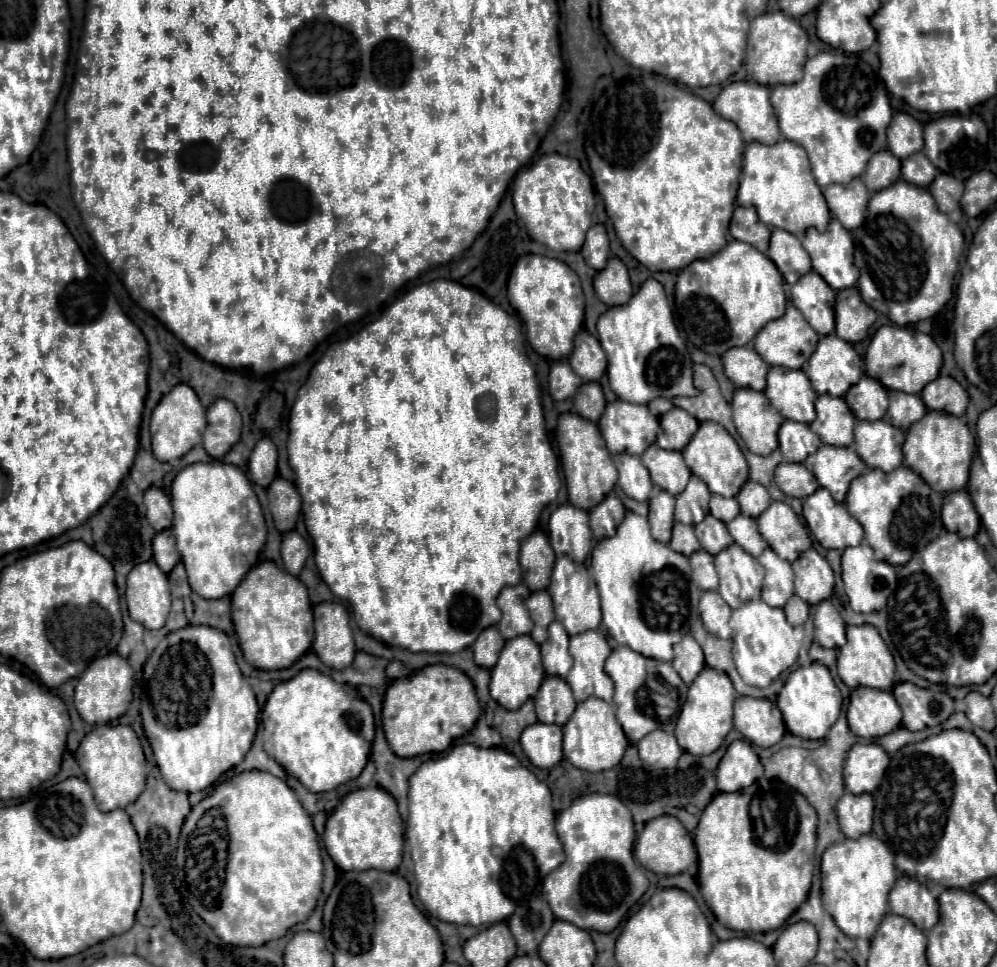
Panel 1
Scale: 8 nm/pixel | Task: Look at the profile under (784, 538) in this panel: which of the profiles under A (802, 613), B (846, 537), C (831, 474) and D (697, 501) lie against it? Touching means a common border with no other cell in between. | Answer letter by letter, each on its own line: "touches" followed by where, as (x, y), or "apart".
A: apart
B: touches (806, 527)
C: apart
D: apart

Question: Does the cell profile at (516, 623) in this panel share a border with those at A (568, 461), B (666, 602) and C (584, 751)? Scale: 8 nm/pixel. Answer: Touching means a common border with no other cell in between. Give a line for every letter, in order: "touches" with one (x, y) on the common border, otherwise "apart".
A: apart
B: apart
C: apart

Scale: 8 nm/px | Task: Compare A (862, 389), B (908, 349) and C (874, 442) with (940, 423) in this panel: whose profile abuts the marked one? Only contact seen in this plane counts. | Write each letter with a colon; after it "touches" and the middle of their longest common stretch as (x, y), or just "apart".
A: apart
B: apart
C: touches (902, 447)

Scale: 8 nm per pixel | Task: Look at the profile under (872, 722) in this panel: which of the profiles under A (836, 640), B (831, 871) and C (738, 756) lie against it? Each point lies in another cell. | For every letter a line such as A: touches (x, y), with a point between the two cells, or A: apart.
A: apart
B: apart
C: apart

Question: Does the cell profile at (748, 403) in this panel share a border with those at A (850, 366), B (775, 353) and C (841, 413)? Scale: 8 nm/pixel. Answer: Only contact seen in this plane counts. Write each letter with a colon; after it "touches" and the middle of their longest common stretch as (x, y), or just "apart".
A: apart
B: apart
C: apart

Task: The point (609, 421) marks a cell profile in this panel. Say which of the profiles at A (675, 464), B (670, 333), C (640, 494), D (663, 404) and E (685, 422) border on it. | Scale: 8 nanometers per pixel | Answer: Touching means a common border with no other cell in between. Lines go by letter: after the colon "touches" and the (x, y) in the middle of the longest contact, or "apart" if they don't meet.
A: touches (646, 448)
B: touches (631, 401)
C: touches (626, 452)
D: touches (651, 411)
E: touches (658, 430)

